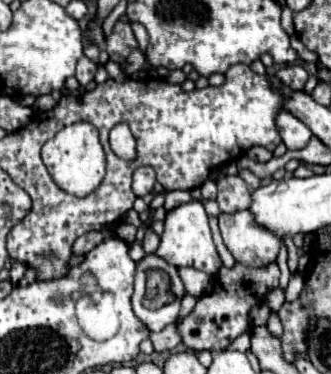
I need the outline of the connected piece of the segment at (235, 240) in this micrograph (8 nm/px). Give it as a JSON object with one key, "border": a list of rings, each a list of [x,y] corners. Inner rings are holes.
{"border":[[[250,210],[220,214],[218,226],[224,244],[236,258],[236,262],[244,266],[266,266],[276,260],[282,246],[280,238],[276,238],[268,228],[260,228],[258,224],[254,224],[254,216]]]}

